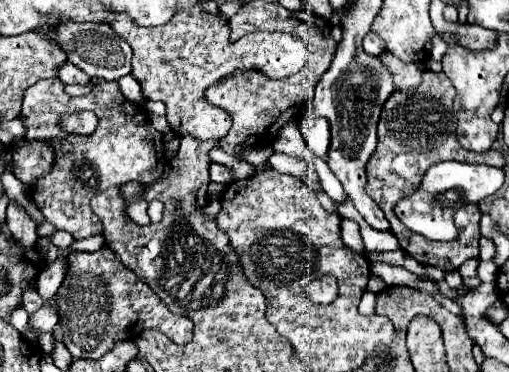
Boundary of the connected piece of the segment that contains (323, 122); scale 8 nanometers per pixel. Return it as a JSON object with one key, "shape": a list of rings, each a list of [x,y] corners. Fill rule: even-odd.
{"shape":[[[315,113],[307,115],[301,121],[301,135],[303,135],[307,149],[315,157],[325,157],[329,149],[329,125],[325,117],[317,117]]]}

